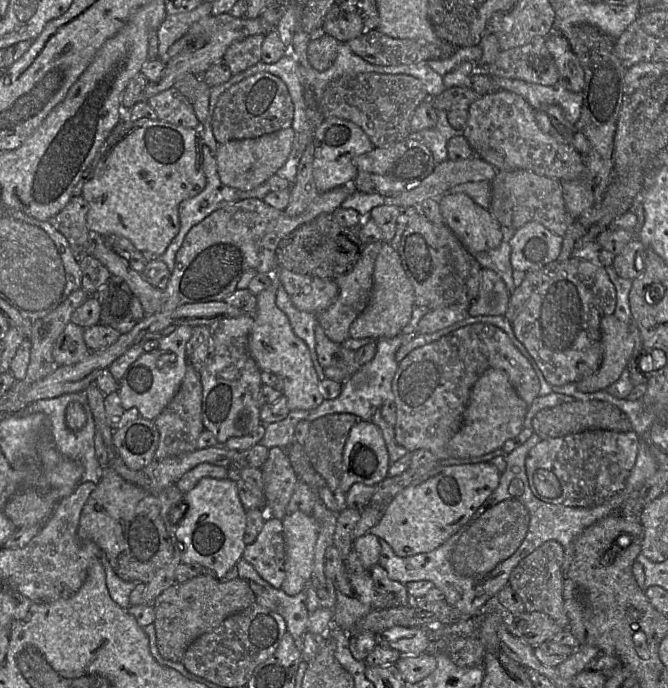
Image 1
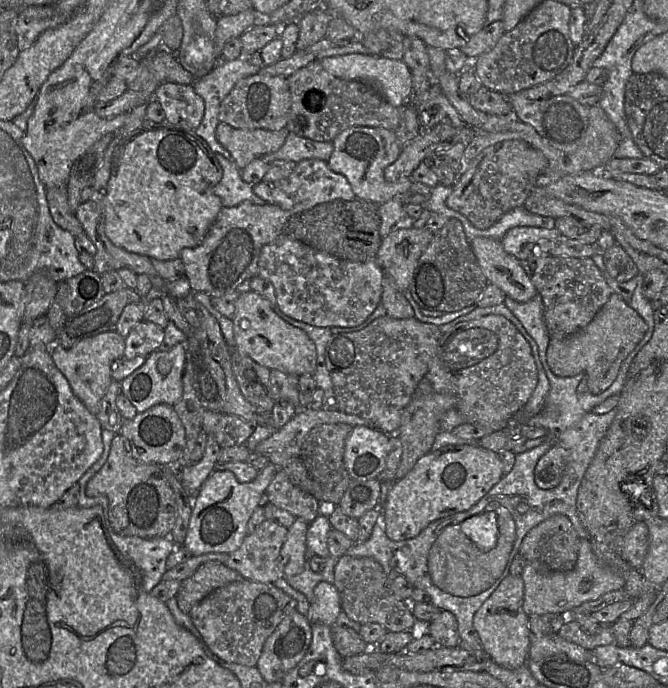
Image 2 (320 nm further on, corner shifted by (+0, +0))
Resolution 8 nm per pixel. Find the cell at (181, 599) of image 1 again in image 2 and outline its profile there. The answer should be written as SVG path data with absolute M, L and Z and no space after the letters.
M207 562L181 582L176 594L178 607L189 614L197 603L214 590L243 579L238 571L221 562Z

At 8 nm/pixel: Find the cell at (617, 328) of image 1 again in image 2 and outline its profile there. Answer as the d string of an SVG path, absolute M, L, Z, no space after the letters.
M613 293L588 326L564 339L551 339L547 362L551 371L559 377L585 373L589 392L599 395L615 381L622 363L646 332L647 324L643 318L619 294Z

